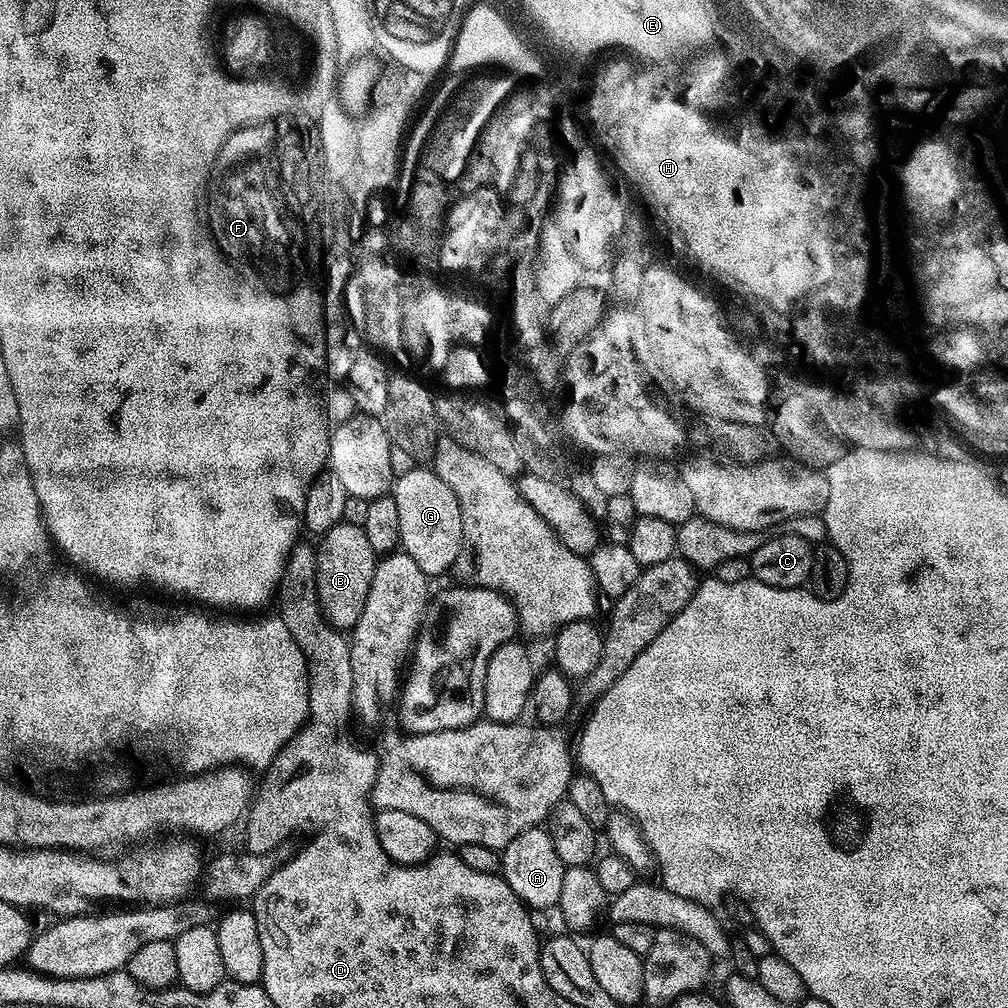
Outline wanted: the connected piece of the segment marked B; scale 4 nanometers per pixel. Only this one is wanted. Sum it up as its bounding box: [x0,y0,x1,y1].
[315,523,378,630]

